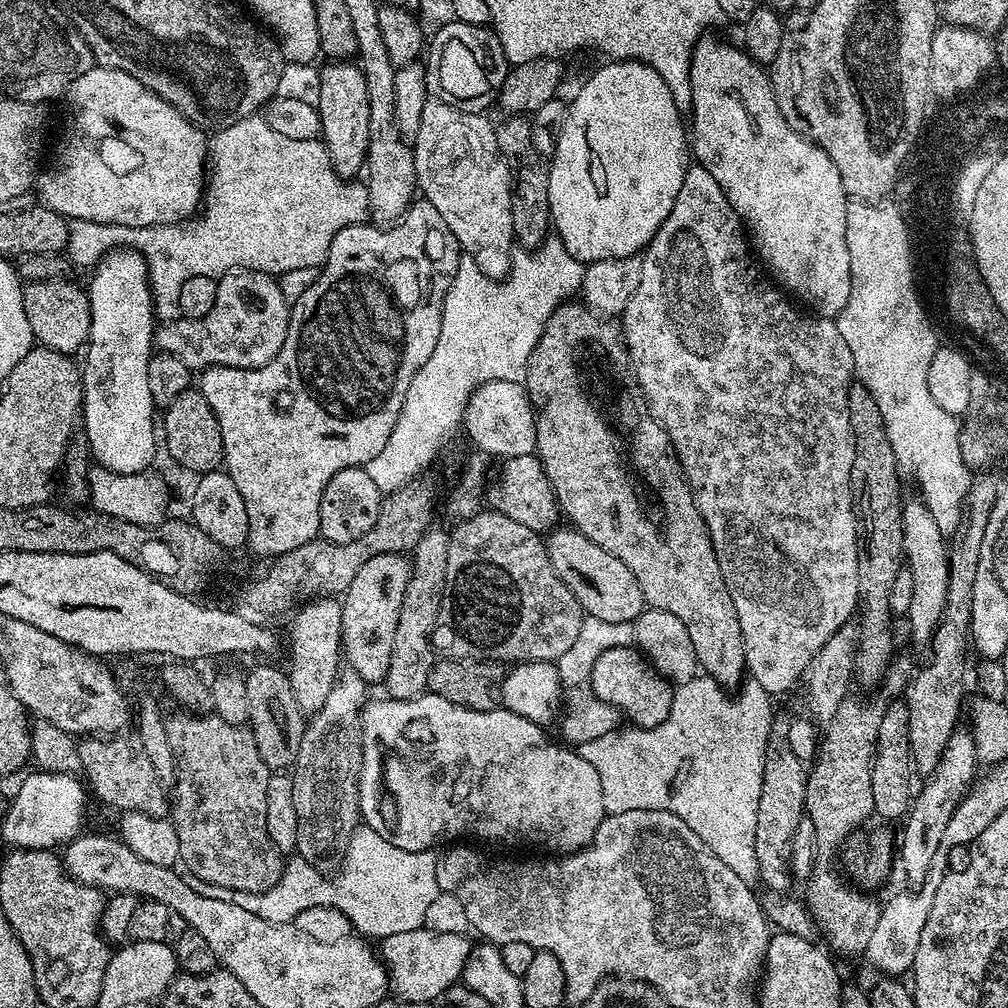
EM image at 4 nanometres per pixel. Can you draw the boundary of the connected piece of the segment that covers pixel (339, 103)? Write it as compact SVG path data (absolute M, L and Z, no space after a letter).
M328 62L320 68L320 101L315 108L320 114L322 141L328 148L329 162L339 176L356 178L368 159L370 110L366 78L356 62Z

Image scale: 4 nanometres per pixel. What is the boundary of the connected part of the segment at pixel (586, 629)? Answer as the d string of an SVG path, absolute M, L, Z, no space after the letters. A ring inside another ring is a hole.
M585 615L582 630L578 630L578 638L574 638L574 646L570 646L570 650L566 650L566 654L562 654L559 660L555 661L556 669L560 671L560 682L566 689L566 711L559 721L559 724L561 723L559 739L565 745L579 746L591 742L593 738L611 732L621 723L622 713L604 700L598 699L593 692L592 671L598 658L602 658L606 650L626 648L635 644L635 623L602 622L602 618Z

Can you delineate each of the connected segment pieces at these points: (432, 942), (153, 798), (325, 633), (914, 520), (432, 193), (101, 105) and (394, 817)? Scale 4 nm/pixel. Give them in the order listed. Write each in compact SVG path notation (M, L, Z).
M426 927L383 937L384 945L379 945L378 952L388 969L388 983L395 999L404 1000L410 1006L428 1004L439 996L441 999L463 977L464 964L474 947L468 939L467 935L438 934Z
M128 734L81 739L79 746L83 779L91 795L96 795L102 803L117 808L117 813L137 812L157 818L167 817L170 800L169 797L168 800L164 797L165 785L160 782L142 744L133 737L132 740Z
M312 598L309 604L303 604L292 620L292 668L287 674L298 706L305 714L313 714L326 706L326 698L342 671L342 604L336 598Z
M915 499L904 504L904 554L906 566L914 578L914 594L911 595L906 621L912 626L912 636L916 639L913 641L924 646L931 641L948 605L950 548L946 543L946 534L938 522L934 522L934 514L930 514L923 499Z
M439 98L428 99L426 106L422 106L422 122L418 125L418 134L414 141L414 166L416 182L423 199L430 201L442 214L461 249L476 259L482 274L486 274L491 280L503 280L512 269L514 251L512 175L504 156L498 150L493 121L488 121L486 117L487 115L478 112L455 108L453 104Z
M93 66L88 69L69 86L66 100L72 103L72 112L76 115L72 120L72 133L68 136L68 145L61 150L60 157L57 158L53 168L45 167L37 175L34 185L35 191L40 191L39 203L43 207L53 208L55 212L69 221L89 220L99 224L117 224L131 228L155 228L158 224L178 224L197 215L206 191L206 136L192 121L187 120L170 102L166 102L158 94L142 86L138 78L113 68Z
M425 694L416 696L413 700L394 700L391 698L383 698L384 700L369 699L360 711L361 738L362 738L362 762L360 763L360 814L363 823L369 828L373 828L378 834L382 834L382 838L386 838L390 842L394 842L394 846L398 846L402 850L410 850L411 852L426 852L435 849L437 846L436 839L445 832L448 836L473 836L476 840L525 840L528 844L545 844L552 854L567 854L577 852L580 848L585 848L594 838L594 834L598 830L598 826L605 818L604 803L602 802L602 781L598 778L598 770L594 770L594 766L590 766L590 762L586 762L586 758L580 756L579 751L573 750L571 747L565 746L563 743L557 742L555 739L548 740L548 736L543 727L534 722L530 722L526 718L522 718L518 714L508 711L503 706L497 706L488 712L479 712L473 708L463 708L454 702L446 702L446 698Z

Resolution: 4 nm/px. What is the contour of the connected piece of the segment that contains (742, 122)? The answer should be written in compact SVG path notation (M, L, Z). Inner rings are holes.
M712 34L701 35L700 41L696 43L696 49L692 52L692 65L690 66L690 74L688 77L690 78L690 86L692 87L690 148L694 153L695 163L699 167L710 170L710 174L714 174L714 182L718 182L718 186L722 186L722 190L726 194L730 206L734 206L734 210L740 215L745 229L750 233L750 240L754 245L755 251L756 248L760 251L761 257L759 256L759 259L765 265L768 263L772 267L773 273L771 272L771 275L793 297L801 296L809 304L809 306L807 305L809 309L815 310L819 315L829 318L839 316L840 311L843 310L846 302L850 298L852 275L850 274L850 250L846 246L846 210L848 209L850 197L842 186L842 178L838 174L838 166L834 166L834 162L826 154L826 150L822 150L814 141L807 140L800 132L796 132L788 125L776 101L769 69L765 65L758 63L753 56L748 55L743 47L736 45L735 48L732 44L723 44L722 41L715 40Z

